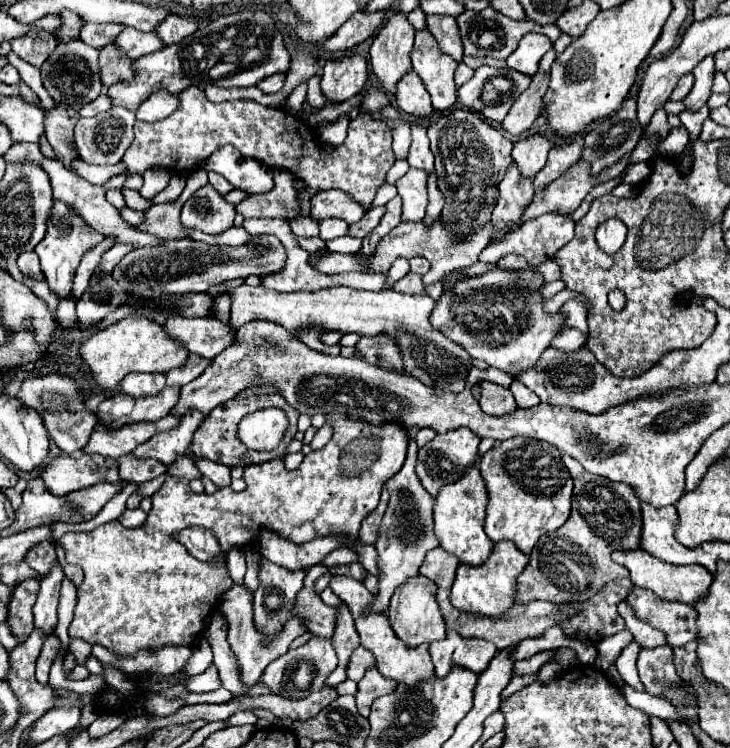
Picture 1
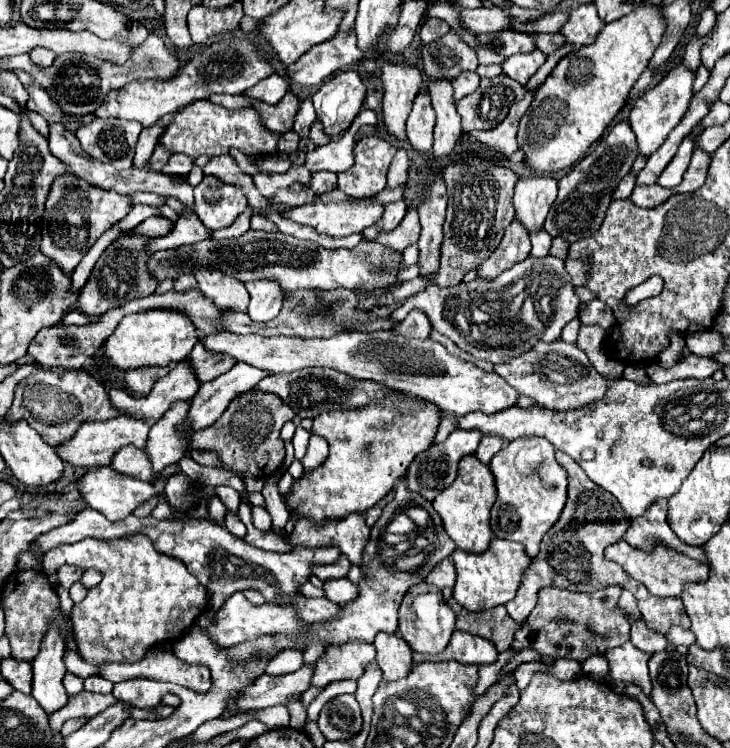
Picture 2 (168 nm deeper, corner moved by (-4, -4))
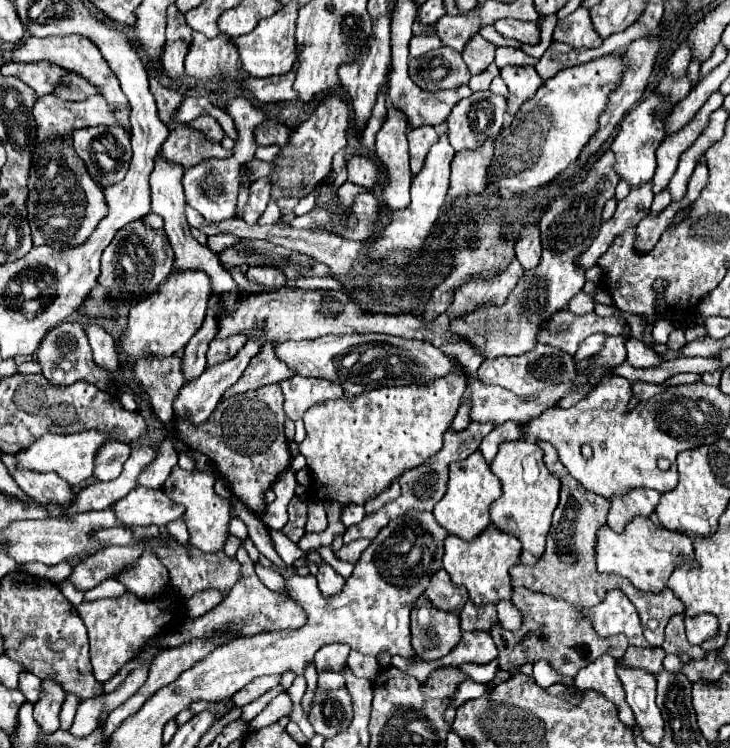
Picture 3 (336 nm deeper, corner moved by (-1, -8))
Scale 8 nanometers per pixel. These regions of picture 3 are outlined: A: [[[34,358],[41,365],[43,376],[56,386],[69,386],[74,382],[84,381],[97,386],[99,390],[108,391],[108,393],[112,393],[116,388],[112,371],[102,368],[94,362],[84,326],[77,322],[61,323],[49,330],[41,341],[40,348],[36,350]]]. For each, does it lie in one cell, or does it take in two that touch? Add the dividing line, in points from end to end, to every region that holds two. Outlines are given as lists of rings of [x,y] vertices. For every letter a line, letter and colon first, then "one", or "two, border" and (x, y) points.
A: one

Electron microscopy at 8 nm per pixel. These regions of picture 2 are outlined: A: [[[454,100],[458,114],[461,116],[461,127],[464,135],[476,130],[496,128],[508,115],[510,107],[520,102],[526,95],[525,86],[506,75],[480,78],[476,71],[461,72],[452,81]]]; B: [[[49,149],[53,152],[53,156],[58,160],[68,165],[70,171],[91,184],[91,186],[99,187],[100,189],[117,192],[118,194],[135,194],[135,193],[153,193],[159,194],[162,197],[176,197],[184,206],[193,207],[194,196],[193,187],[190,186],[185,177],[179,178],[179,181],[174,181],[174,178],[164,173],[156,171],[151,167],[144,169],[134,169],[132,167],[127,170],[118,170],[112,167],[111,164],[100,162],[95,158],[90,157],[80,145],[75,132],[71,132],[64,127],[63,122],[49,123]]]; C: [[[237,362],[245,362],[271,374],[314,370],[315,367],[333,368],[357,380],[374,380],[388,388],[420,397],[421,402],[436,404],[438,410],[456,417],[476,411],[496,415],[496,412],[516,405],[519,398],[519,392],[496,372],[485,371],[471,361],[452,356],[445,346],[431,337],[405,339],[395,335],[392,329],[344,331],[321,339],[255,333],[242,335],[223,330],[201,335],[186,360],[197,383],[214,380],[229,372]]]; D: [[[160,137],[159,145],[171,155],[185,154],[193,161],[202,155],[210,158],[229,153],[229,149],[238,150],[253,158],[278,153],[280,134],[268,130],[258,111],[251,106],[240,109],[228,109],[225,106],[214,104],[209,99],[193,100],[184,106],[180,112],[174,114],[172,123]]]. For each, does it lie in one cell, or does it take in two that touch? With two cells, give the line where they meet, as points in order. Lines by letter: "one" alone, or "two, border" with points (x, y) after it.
A: two, border (481, 78), (473, 91), (456, 101)
B: one
C: two, border (199, 340), (210, 353), (227, 354), (237, 361)
D: one

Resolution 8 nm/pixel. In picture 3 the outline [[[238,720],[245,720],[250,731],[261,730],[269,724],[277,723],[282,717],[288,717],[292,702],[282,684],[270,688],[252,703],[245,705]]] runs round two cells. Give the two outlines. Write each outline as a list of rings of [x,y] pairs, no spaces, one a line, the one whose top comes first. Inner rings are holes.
[[[282,684],[270,688],[265,692],[265,694],[258,697],[257,700],[241,707],[243,711],[238,720],[245,720],[245,722],[249,723],[253,718],[255,718],[255,716],[259,715],[260,712],[263,711],[265,706],[269,704],[273,698],[276,698],[277,695],[281,694],[281,692],[286,692],[286,689]]]
[[[281,692],[265,706],[259,715],[255,716],[248,724],[250,731],[261,730],[269,724],[277,723],[282,717],[288,717],[291,712],[292,702],[286,692]]]

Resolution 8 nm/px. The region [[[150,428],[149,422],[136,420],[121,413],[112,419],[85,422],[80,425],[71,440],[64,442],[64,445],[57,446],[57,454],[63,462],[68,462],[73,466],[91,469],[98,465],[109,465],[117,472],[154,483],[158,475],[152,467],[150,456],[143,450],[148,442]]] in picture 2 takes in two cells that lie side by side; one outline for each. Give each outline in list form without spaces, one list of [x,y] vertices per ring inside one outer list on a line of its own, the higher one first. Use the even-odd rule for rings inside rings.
[[[121,413],[112,419],[85,422],[85,424],[80,425],[71,440],[64,442],[64,445],[57,446],[57,454],[63,462],[68,462],[77,467],[84,466],[84,468],[91,469],[98,465],[110,465],[112,458],[119,452],[120,448],[131,445],[135,448],[144,449],[148,442],[150,428],[149,422],[136,420]]]
[[[131,445],[120,448],[119,452],[112,458],[109,466],[117,472],[149,483],[154,483],[158,476],[152,467],[152,461],[148,453]]]

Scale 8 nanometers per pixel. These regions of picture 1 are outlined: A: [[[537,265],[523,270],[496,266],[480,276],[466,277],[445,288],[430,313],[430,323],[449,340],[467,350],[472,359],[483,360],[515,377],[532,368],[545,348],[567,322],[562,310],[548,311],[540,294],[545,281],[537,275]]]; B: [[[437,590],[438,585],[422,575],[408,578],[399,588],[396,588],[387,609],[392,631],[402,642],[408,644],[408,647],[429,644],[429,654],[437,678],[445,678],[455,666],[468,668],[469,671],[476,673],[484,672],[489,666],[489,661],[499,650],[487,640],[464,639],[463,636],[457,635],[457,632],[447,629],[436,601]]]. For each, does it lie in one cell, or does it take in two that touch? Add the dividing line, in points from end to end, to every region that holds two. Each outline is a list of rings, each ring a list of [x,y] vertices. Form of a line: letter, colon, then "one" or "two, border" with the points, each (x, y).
A: one
B: two, border (447, 629), (442, 639), (434, 640), (429, 645)

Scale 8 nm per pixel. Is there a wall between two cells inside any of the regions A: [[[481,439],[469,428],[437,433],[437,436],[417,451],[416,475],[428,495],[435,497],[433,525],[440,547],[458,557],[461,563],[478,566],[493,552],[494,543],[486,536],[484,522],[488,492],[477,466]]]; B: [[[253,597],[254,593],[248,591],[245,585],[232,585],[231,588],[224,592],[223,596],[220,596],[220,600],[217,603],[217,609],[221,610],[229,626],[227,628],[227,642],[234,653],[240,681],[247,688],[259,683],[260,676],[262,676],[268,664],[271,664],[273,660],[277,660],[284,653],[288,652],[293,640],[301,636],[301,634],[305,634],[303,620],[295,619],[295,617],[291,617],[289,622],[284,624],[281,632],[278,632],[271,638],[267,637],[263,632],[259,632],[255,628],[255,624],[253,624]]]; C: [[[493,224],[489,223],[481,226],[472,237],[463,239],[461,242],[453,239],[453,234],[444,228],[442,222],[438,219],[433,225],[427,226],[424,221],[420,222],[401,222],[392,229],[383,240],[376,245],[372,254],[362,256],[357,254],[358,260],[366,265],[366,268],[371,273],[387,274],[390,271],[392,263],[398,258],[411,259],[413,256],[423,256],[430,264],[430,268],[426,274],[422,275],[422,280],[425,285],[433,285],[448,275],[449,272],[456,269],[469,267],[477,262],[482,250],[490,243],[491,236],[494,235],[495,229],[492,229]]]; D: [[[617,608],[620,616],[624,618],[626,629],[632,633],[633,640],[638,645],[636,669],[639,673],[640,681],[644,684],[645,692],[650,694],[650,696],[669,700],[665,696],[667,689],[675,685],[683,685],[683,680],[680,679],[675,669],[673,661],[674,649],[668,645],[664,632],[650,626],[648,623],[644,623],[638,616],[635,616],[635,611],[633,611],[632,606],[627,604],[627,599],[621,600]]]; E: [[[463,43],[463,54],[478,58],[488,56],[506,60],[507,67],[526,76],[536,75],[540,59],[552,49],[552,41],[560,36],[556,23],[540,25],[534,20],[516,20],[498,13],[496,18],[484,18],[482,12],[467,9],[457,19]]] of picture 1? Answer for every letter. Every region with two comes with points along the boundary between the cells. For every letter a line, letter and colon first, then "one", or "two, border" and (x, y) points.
A: two, border (476, 462), (472, 463), (454, 482), (444, 485), (435, 497)
B: one
C: one
D: two, border (666, 643), (656, 647), (638, 648)
E: two, border (551, 41), (541, 33), (530, 31), (519, 40), (517, 46), (507, 56), (506, 60)

